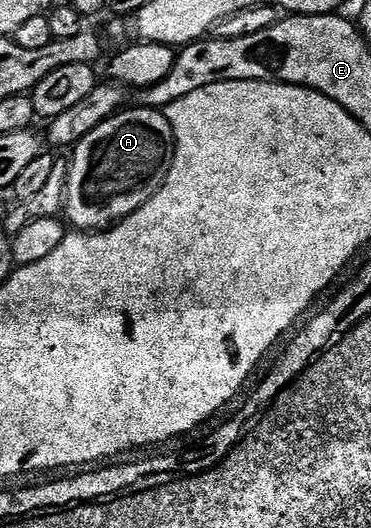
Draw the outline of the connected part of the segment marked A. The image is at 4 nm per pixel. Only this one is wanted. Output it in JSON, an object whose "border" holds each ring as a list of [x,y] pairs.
{"border":[[[131,107],[103,121],[72,148],[63,210],[70,228],[90,233],[107,231],[138,211],[163,185],[173,160],[169,118],[161,109]]]}

